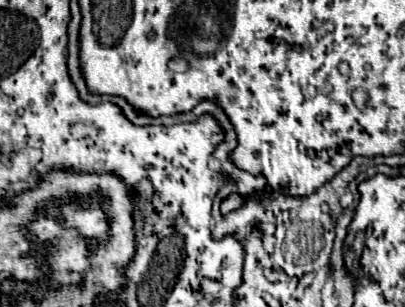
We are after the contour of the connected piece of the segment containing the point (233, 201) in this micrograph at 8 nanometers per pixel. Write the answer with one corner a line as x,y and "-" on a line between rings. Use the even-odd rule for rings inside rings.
230,193
228,197
224,197
224,199
222,199
220,213
222,213
222,215
228,215
230,211
240,209
240,205
244,205
244,201
248,201
244,195
240,195
240,193

